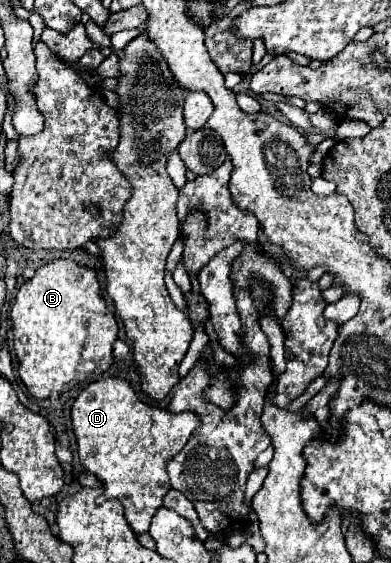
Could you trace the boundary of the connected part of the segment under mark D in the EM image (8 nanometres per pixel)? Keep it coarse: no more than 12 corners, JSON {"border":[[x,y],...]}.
{"border":[[129,380],[81,390],[81,464],[147,534],[165,464],[199,428],[139,400]]}

